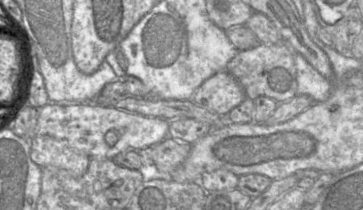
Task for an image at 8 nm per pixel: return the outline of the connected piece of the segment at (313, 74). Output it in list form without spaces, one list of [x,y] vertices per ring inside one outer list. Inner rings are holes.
[[[294,52],[294,64],[296,93],[309,96],[313,102],[325,101],[333,90],[334,82],[321,75],[300,53]]]

